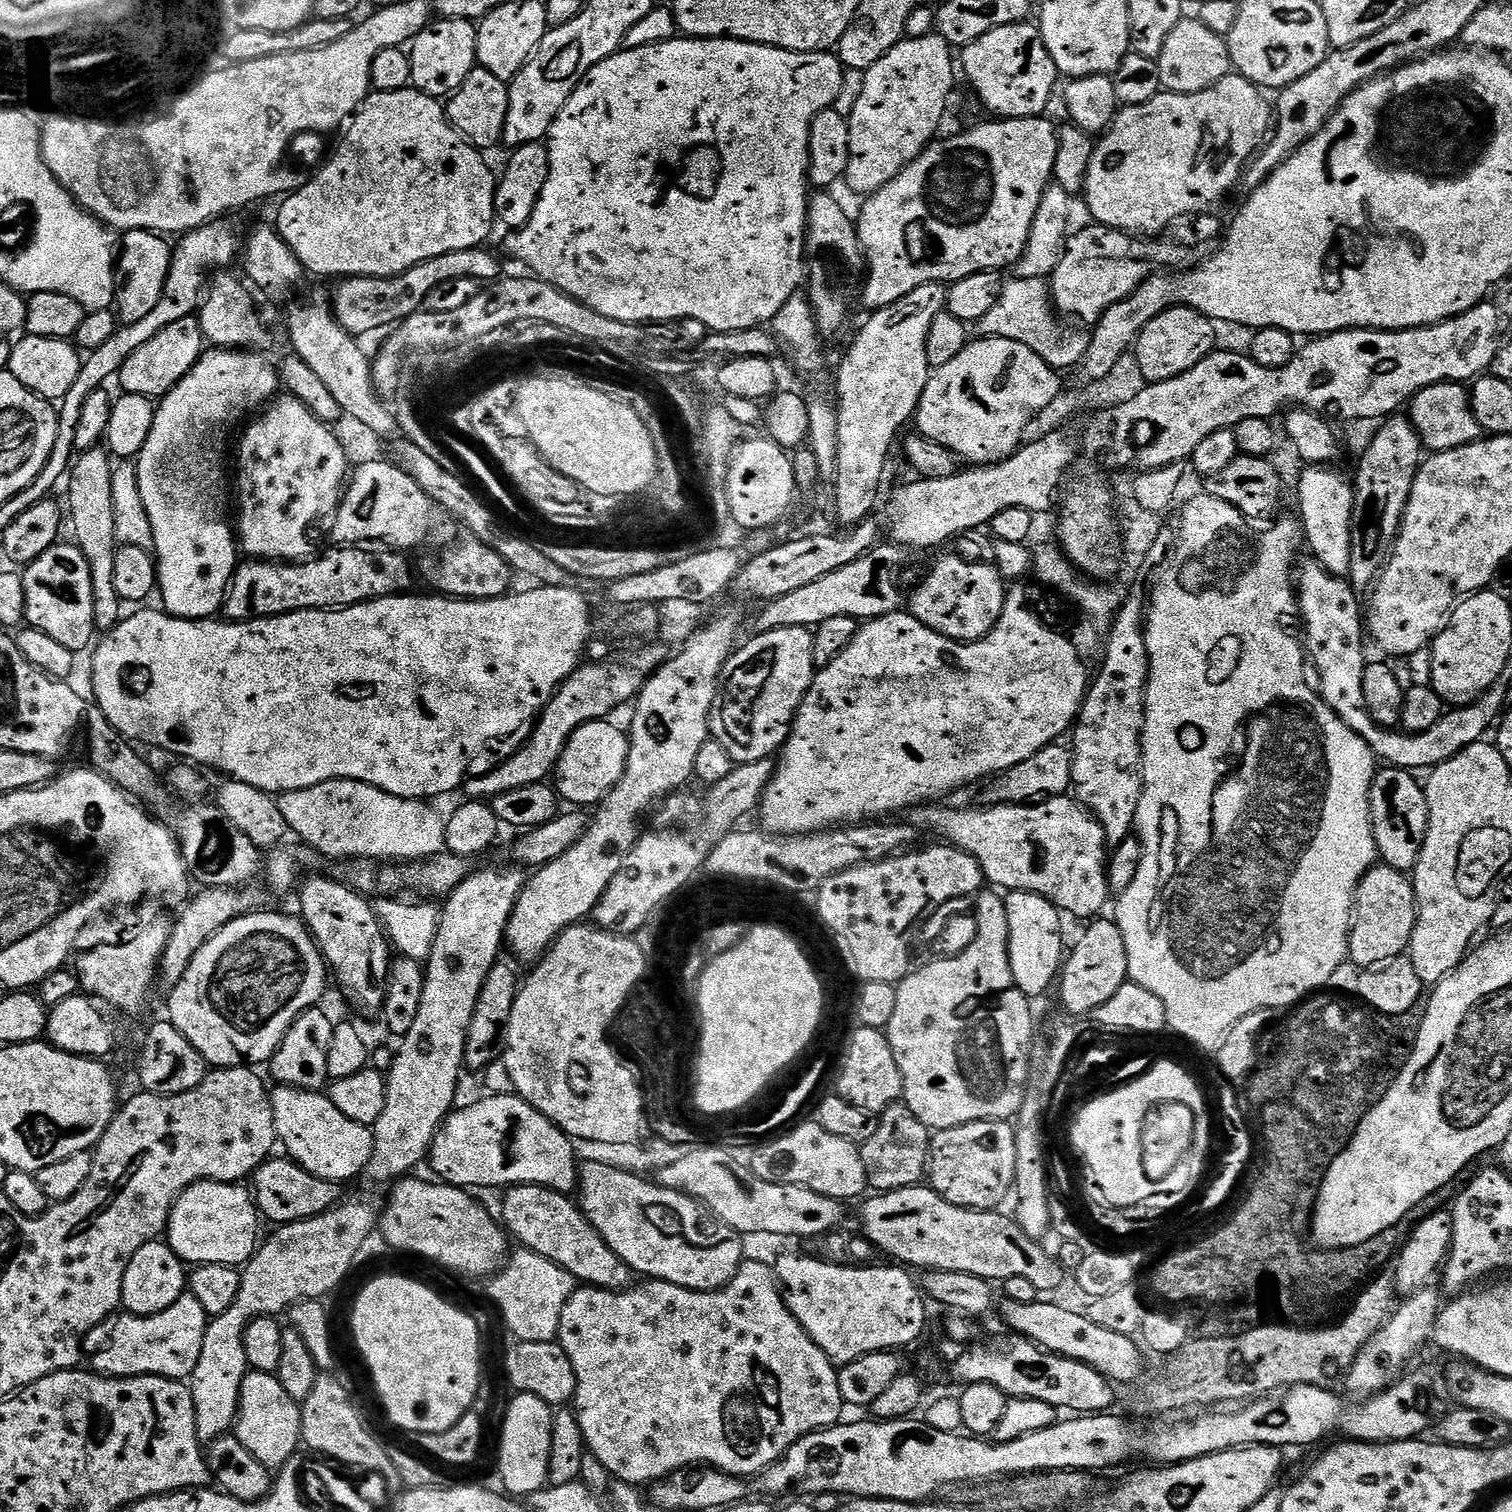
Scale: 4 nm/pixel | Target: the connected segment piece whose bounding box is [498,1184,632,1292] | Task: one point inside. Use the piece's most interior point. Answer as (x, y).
(548, 1222)

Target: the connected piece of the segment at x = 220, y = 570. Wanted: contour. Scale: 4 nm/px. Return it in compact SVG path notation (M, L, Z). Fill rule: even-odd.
M213 347L205 351L190 374L186 374L186 378L182 378L182 382L178 382L178 386L174 386L174 390L167 392L156 404L150 438L146 438L146 446L142 446L139 456L135 457L138 490L141 491L150 526L153 527L158 596L164 599L162 608L169 616L183 620L215 617L224 607L224 595L228 593L228 584L237 570L238 536L233 521L232 524L228 521L228 512L224 509L224 488L220 485L224 476L219 472L220 460L215 450L208 448L208 435L219 428L228 428L239 420L247 421L281 391L277 365L272 365L260 355L264 354L256 350L231 348Z

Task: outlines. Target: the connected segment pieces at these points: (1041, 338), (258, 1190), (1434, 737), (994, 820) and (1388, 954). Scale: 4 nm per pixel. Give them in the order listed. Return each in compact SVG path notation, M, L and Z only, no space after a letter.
M1019 276L1012 281L1009 279L999 294L998 302L978 322L979 333L1022 342L1030 346L1030 350L1034 350L1051 368L1065 370L1074 365L1077 367L1089 352L1092 332L1086 328L1064 330L1052 305L1051 289L1045 279L1022 279Z
M291 1158L276 1159L265 1160L250 1177L250 1191L261 1217L267 1223L269 1220L272 1226L281 1226L296 1223L299 1220L314 1219L316 1215L330 1210L341 1202L342 1194L340 1194L339 1183L323 1180L310 1174Z
M1308 558L1308 561L1301 566L1300 573L1298 572L1299 568L1294 576L1294 592L1298 597L1298 604L1300 600L1300 620L1304 623L1302 647L1311 667L1312 664L1316 667L1316 676L1320 679L1320 684L1318 683L1320 697L1328 703L1330 710L1334 710L1334 714L1338 714L1338 718L1342 718L1342 722L1346 722L1346 726L1350 726L1350 730L1354 730L1354 734L1358 734L1367 742L1377 761L1393 768L1406 768L1409 770L1425 768L1425 770L1431 770L1437 764L1457 756L1463 748L1481 743L1487 737L1484 735L1487 734L1488 727L1490 727L1490 732L1493 725L1501 719L1502 713L1506 708L1504 699L1508 696L1508 684L1507 679L1504 678L1495 680L1471 704L1453 707L1451 709L1453 712L1451 710L1445 711L1440 719L1434 722L1434 726L1430 726L1421 732L1411 733L1407 730L1393 730L1378 726L1370 718L1370 714L1366 710L1366 698L1362 698L1362 673L1364 673L1366 663L1366 657L1364 657L1366 624L1362 619L1362 600L1356 597L1355 590L1347 584L1349 581L1345 577L1330 574L1323 566L1316 563L1315 559Z
M1071 795L1030 804L980 808L943 808L942 805L940 802L917 804L908 809L907 823L923 833L934 832L941 841L973 856L982 866L989 885L1008 892L1033 892L1048 899L1061 913L1087 918L1095 917L1110 897L1110 856L1107 851L1104 853L1104 827Z
M1373 866L1356 885L1356 899L1352 902L1352 928L1348 931L1348 955L1357 969L1374 968L1390 958L1409 951L1416 925L1416 887L1405 873L1387 866Z

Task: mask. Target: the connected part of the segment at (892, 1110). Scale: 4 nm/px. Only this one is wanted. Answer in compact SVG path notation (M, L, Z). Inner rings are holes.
M897 1102L881 1113L878 1130L861 1145L860 1157L866 1166L869 1187L876 1191L893 1192L919 1185L927 1173L930 1130L902 1102Z

